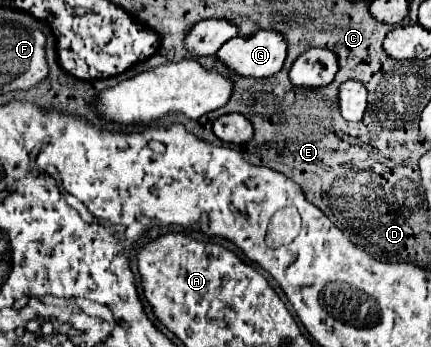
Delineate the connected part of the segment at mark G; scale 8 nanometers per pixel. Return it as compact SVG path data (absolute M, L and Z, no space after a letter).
M257 31L249 37L233 37L217 51L217 57L231 71L257 79L279 73L285 55L287 41L275 31Z

